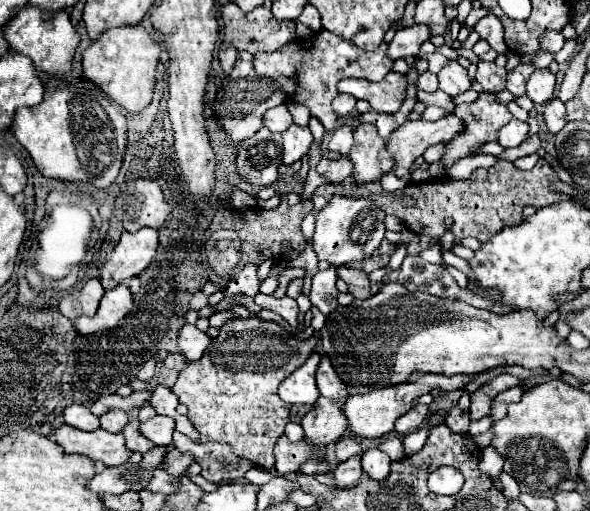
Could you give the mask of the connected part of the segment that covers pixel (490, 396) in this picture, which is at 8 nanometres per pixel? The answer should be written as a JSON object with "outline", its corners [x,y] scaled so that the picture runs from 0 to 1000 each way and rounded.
{"outline":[[[853,730],[853,734],[836,738],[832,746],[819,750],[808,765],[802,765],[802,769],[798,769],[798,796],[795,800],[798,824],[808,824],[808,820],[829,812],[829,793],[832,793],[832,785],[839,781],[839,773],[849,769],[853,761],[863,761],[863,757],[876,753],[876,750],[880,750],[880,738]]]}

